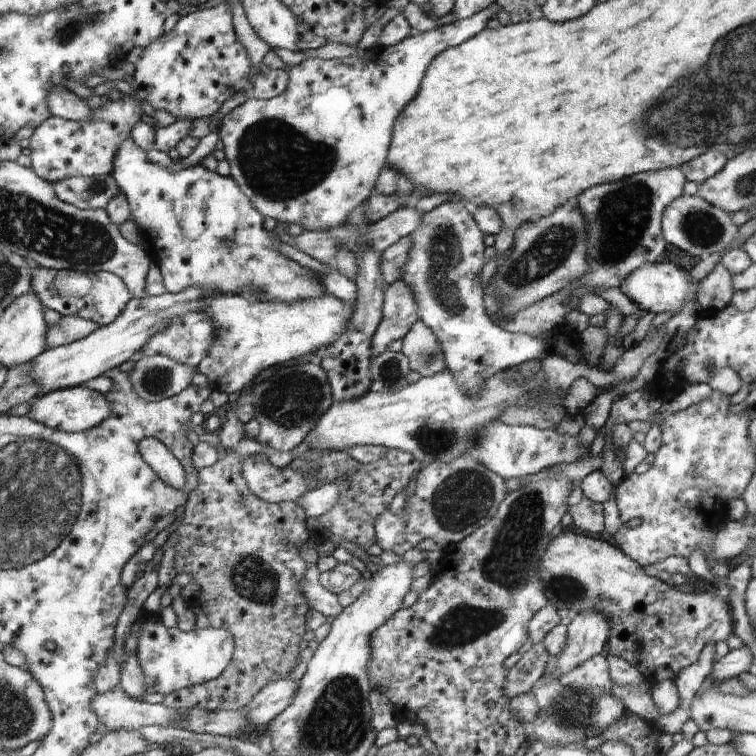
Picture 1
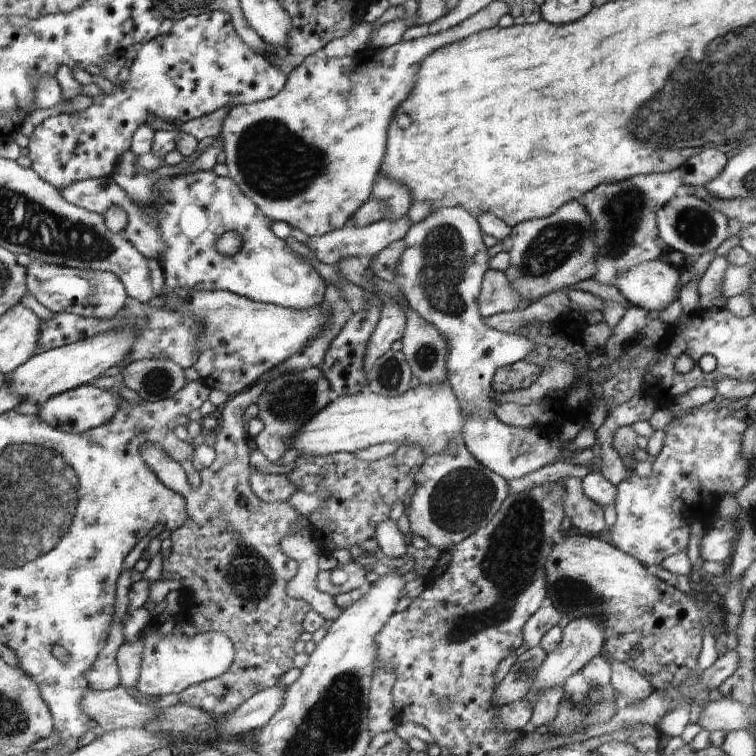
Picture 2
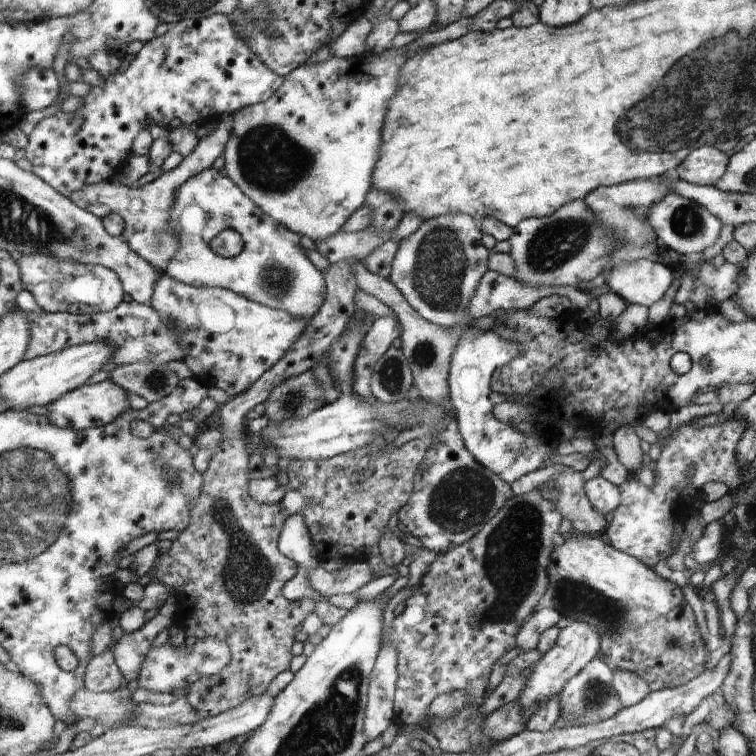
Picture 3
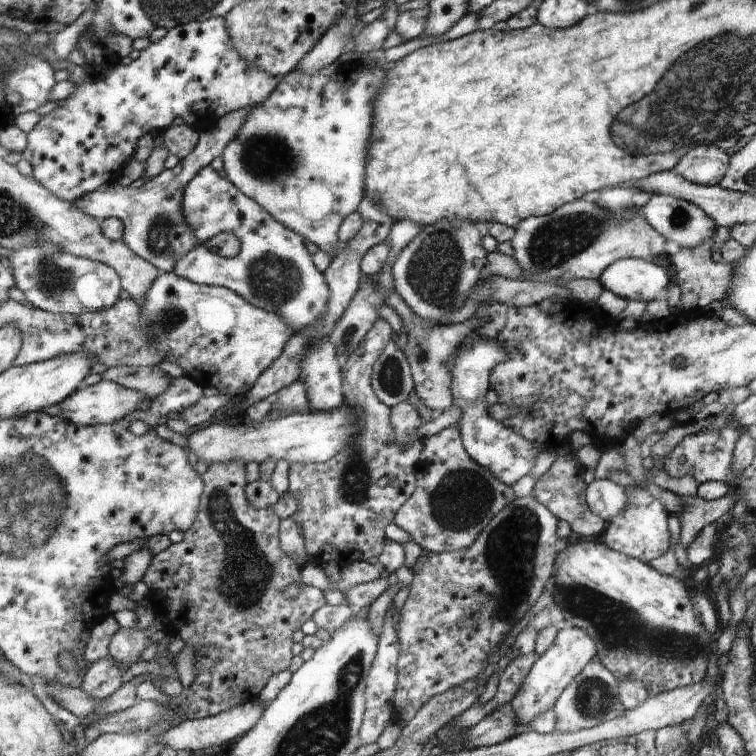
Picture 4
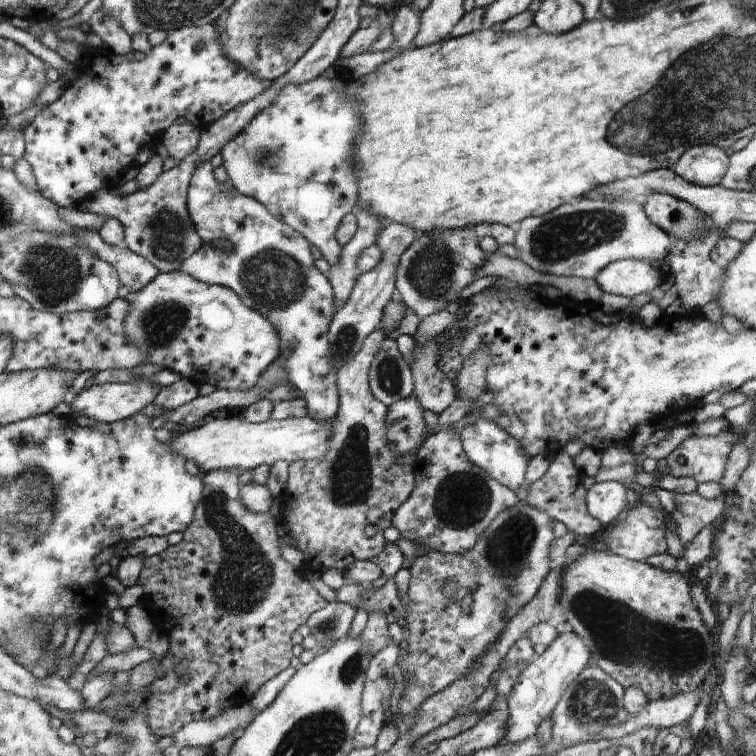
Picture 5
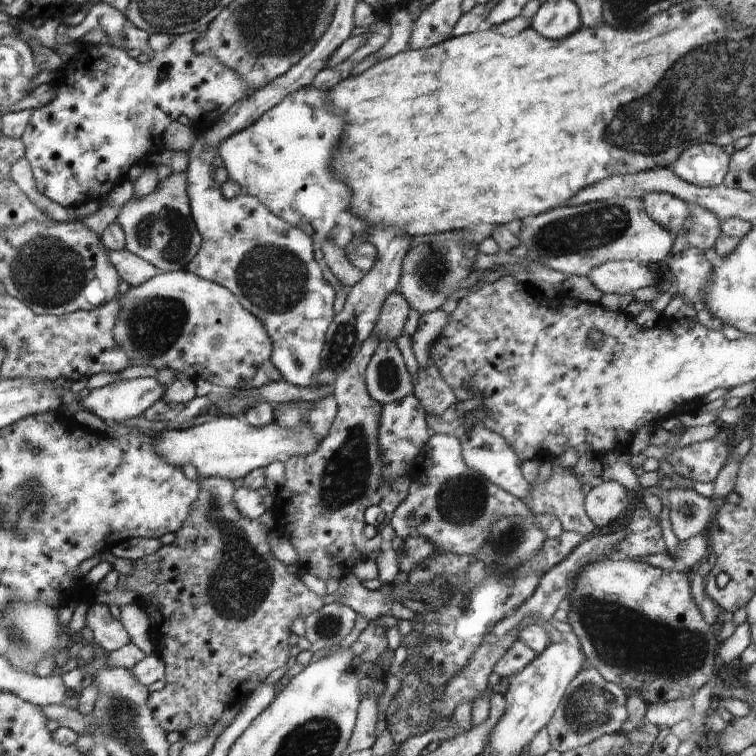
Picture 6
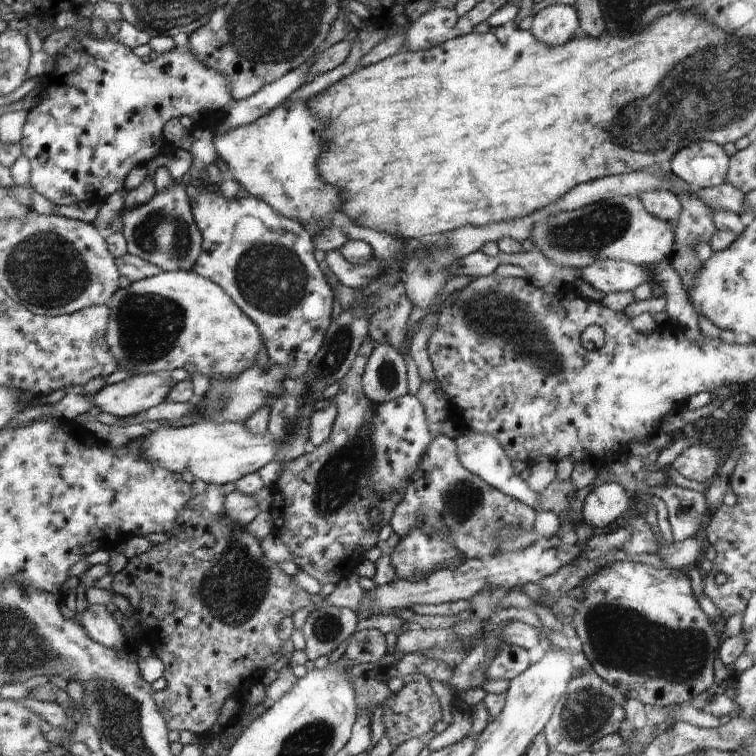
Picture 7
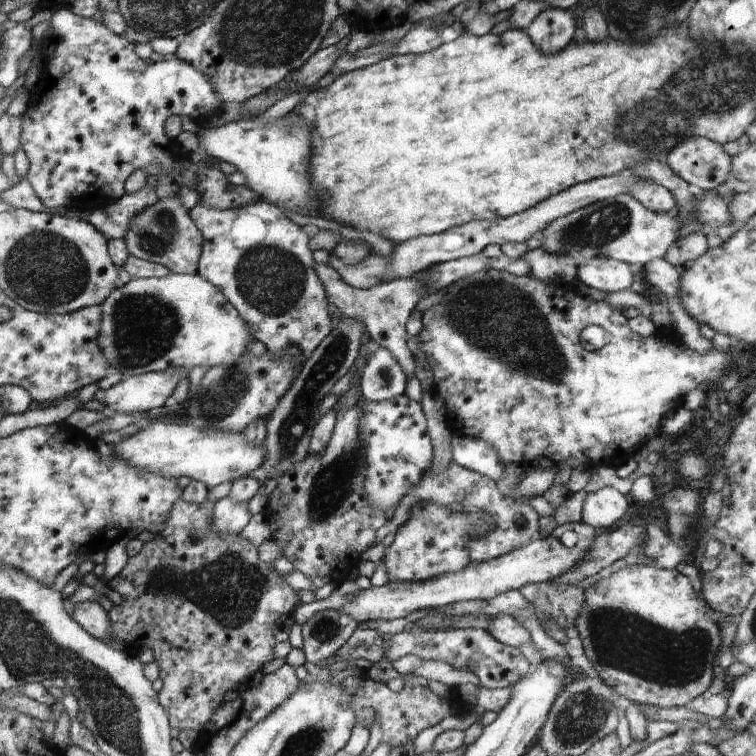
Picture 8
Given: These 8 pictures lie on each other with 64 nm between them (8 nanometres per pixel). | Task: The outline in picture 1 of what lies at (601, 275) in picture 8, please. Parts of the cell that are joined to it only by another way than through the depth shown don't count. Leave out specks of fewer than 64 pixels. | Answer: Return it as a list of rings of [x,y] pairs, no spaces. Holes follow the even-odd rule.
[[[671,262],[645,263],[634,270],[634,272],[622,280],[620,288],[644,313],[670,312],[675,315],[684,308],[686,300],[692,302],[696,298],[698,283],[688,275],[688,271]]]

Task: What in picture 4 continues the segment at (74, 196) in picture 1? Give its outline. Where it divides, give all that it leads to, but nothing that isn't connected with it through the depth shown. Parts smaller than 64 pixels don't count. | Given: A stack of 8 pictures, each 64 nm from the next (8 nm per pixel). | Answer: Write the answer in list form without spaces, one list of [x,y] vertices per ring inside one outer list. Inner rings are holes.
[[[251,108],[226,114],[214,126],[207,130],[200,130],[198,144],[178,162],[177,166],[174,166],[172,170],[165,169],[155,178],[148,179],[140,188],[122,187],[114,181],[78,198],[76,206],[96,220],[118,218],[125,225],[122,238],[125,246],[128,246],[133,254],[154,266],[158,273],[171,273],[175,263],[198,244],[192,229],[183,220],[181,203],[184,188],[200,170],[209,166],[216,157],[223,154],[226,146],[240,131],[247,112]]]

